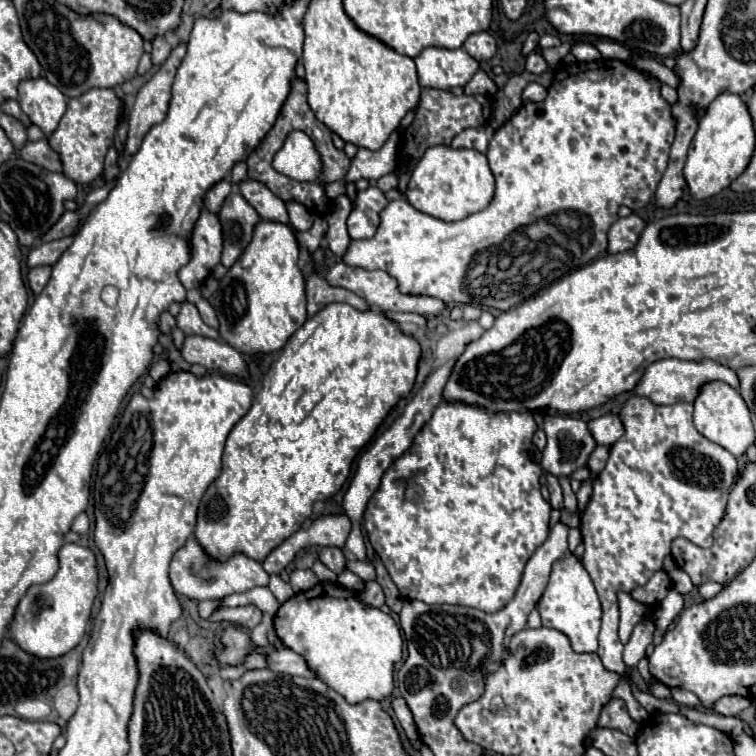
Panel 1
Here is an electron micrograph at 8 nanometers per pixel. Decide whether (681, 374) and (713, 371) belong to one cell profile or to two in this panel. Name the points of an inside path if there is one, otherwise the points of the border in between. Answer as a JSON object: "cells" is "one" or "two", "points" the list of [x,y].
{"cells":"one","points":[[697,371]]}

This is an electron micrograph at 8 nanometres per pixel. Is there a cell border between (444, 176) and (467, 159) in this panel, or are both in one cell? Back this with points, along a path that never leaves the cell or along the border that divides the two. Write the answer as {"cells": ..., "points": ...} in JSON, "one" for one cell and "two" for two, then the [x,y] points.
{"cells":"one","points":[[464,153]]}

